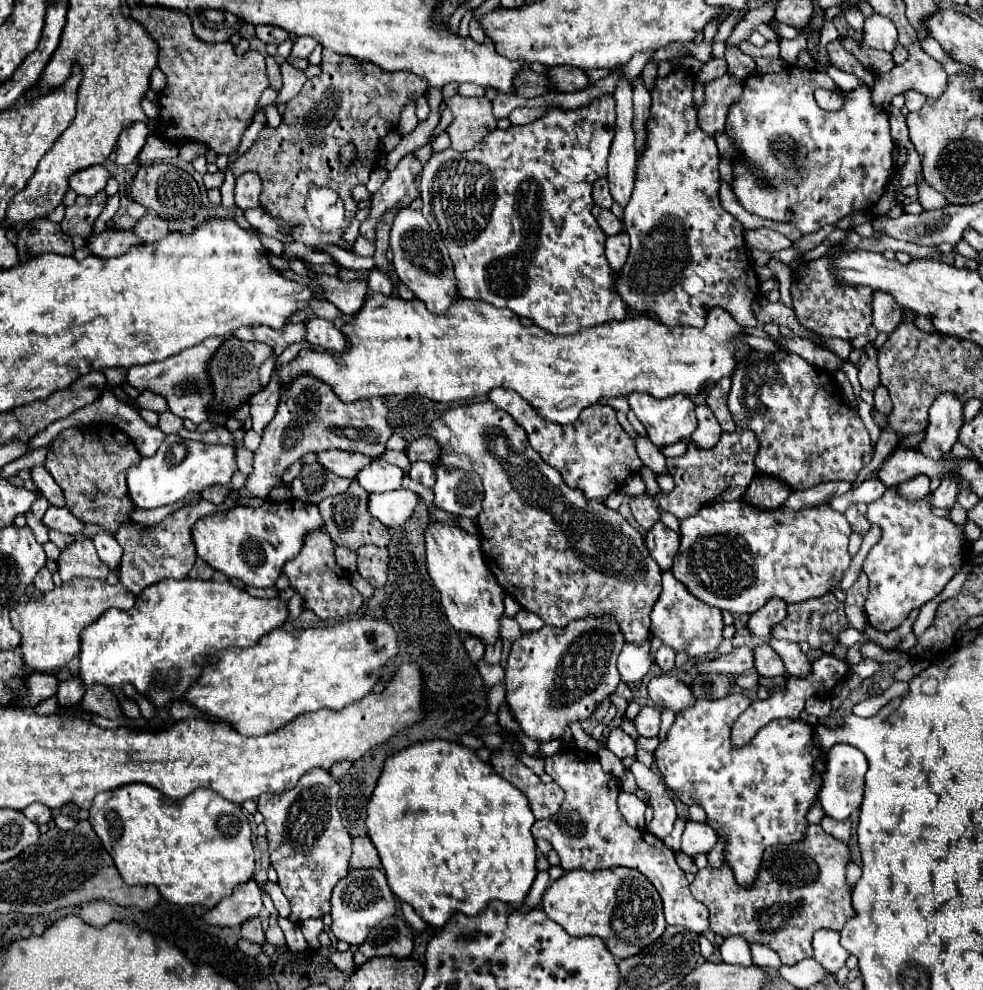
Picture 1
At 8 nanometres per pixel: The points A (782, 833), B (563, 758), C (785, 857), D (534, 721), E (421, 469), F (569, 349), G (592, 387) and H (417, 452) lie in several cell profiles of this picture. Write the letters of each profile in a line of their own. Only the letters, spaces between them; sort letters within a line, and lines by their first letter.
A
B
C
D
E
F G
H

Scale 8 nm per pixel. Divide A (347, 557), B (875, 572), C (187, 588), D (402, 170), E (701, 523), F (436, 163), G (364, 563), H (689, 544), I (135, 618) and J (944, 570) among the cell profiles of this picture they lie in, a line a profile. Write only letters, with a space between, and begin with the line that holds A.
A
B J
C I
D
E H
F
G

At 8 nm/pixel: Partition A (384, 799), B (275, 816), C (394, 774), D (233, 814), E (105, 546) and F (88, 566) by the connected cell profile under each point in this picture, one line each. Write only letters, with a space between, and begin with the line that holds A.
A C
B
D
E
F

